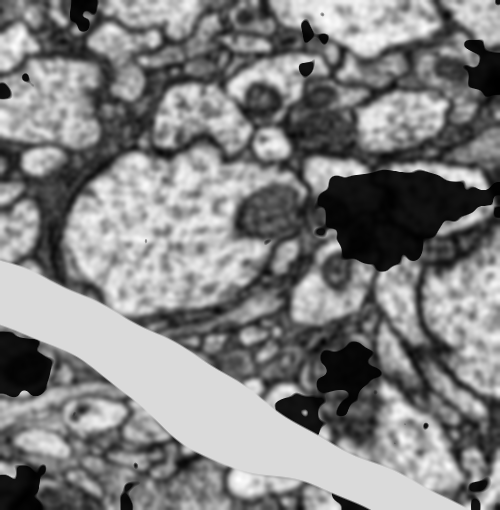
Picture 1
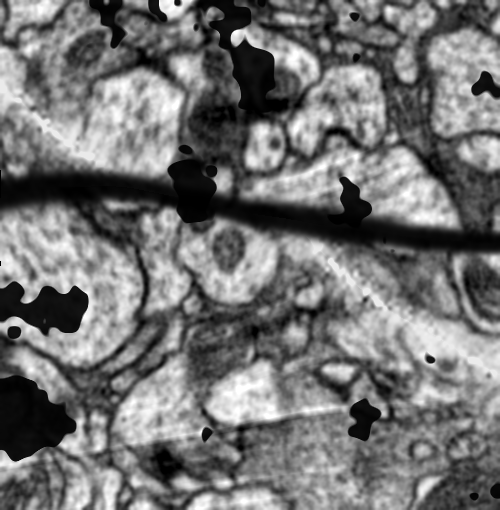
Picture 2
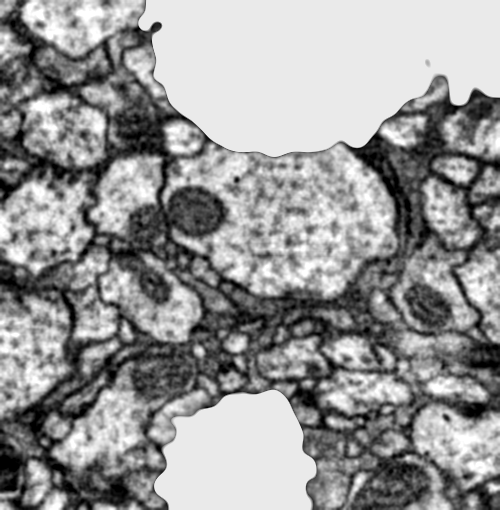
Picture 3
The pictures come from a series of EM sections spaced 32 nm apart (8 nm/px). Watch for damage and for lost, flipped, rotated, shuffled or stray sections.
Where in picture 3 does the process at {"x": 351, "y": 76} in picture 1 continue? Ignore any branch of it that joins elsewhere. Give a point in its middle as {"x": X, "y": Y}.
{"x": 48, "y": 60}

